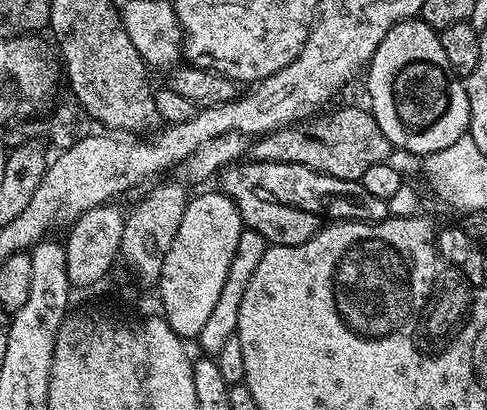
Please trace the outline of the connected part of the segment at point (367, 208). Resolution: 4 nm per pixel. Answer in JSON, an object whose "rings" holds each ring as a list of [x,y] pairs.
{"rings":[[[250,159],[249,164],[245,163],[238,162],[224,169],[219,176],[219,188],[233,200],[244,227],[264,236],[270,245],[283,244],[287,240],[287,236],[277,236],[277,223],[281,221],[279,200],[299,204],[309,210],[327,212],[327,220],[333,222],[353,220],[357,223],[381,223],[391,214],[388,201],[368,193],[359,180],[323,175],[301,163],[259,162],[255,159]]]}

